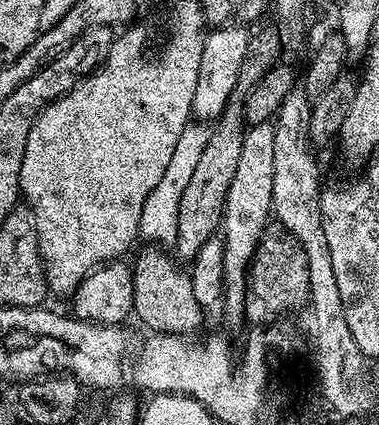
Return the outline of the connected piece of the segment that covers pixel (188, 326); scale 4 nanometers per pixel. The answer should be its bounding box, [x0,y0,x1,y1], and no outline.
[131,247,206,335]

